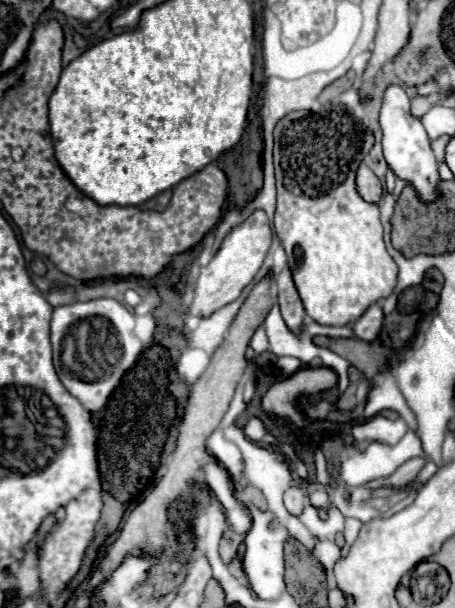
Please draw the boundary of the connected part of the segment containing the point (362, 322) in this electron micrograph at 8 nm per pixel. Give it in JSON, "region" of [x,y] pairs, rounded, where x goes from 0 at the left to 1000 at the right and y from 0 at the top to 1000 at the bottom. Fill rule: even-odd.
{"region":[[[826,497],[809,507],[809,513],[800,513],[800,520],[791,526],[782,526],[774,536],[782,543],[782,556],[800,559],[800,563],[818,563],[831,556],[835,546],[835,533],[844,530],[844,513],[840,513],[840,497]]]}

